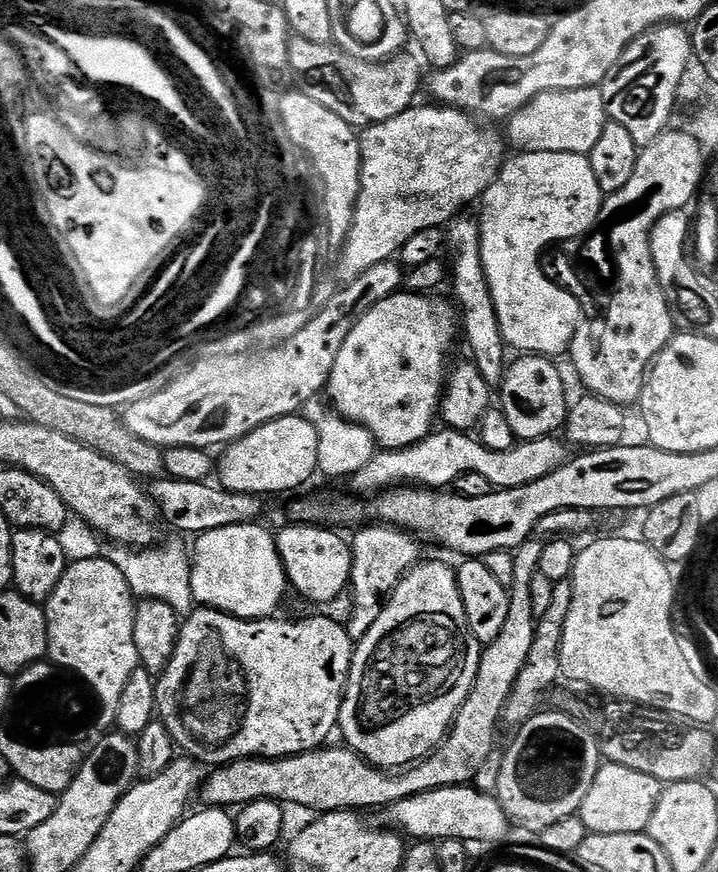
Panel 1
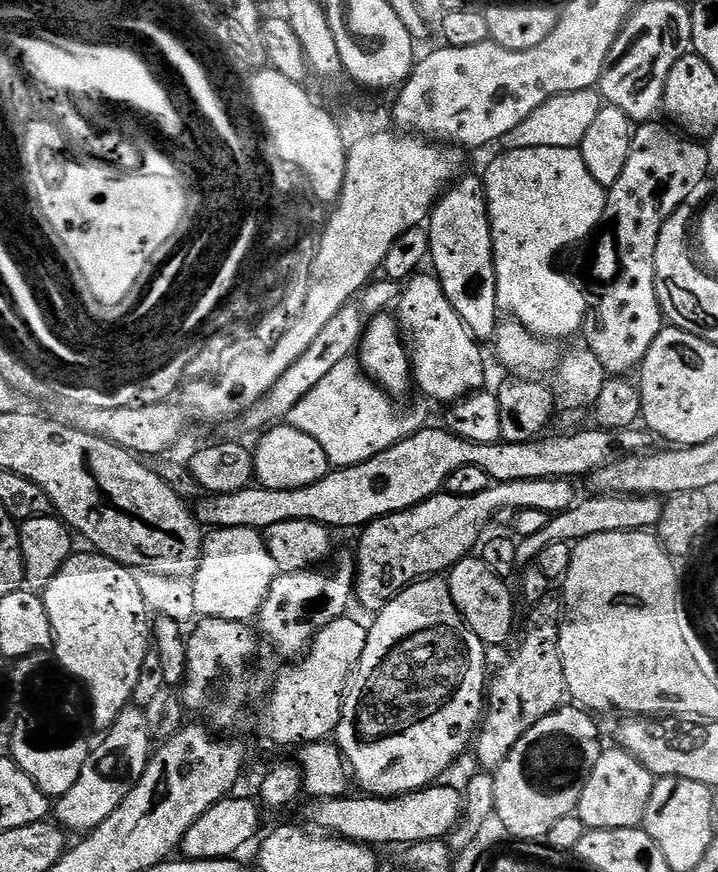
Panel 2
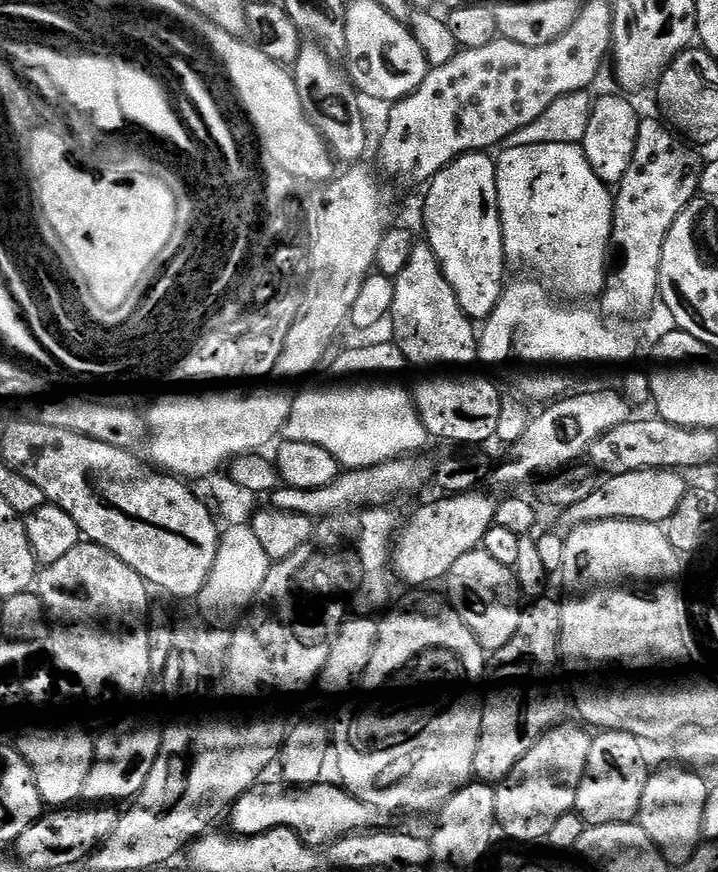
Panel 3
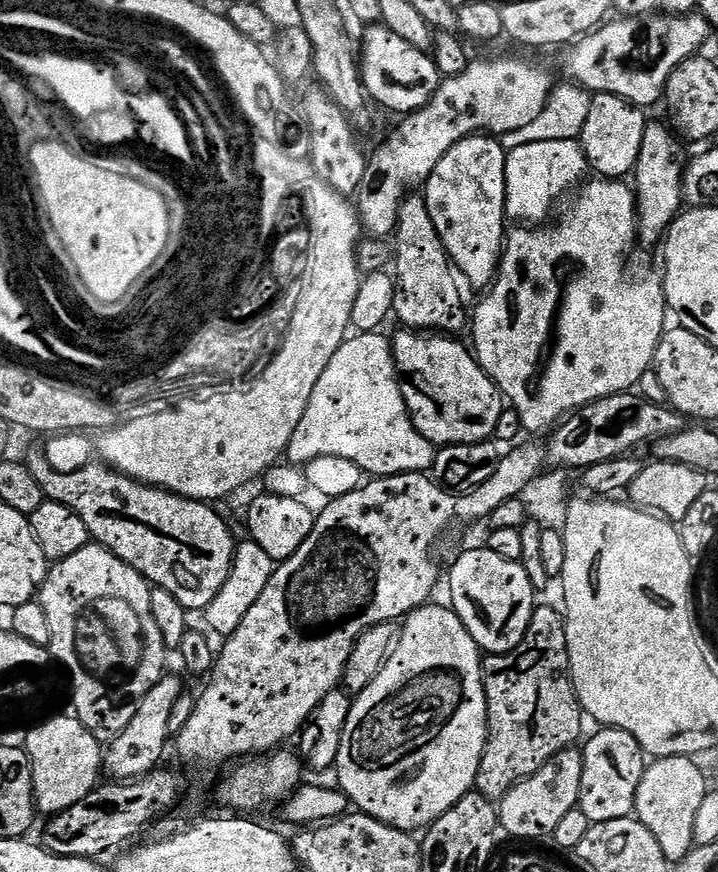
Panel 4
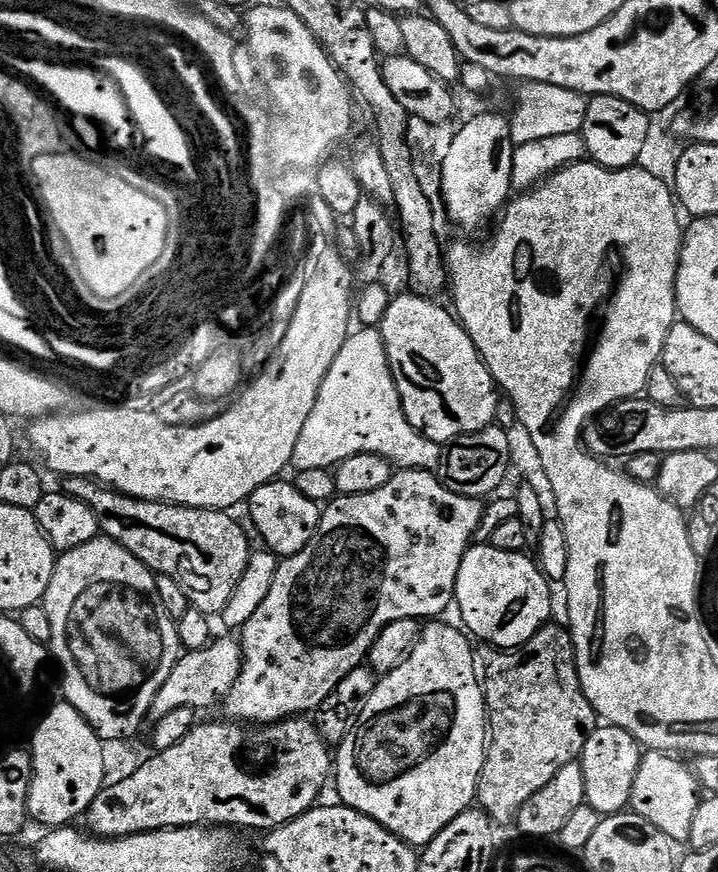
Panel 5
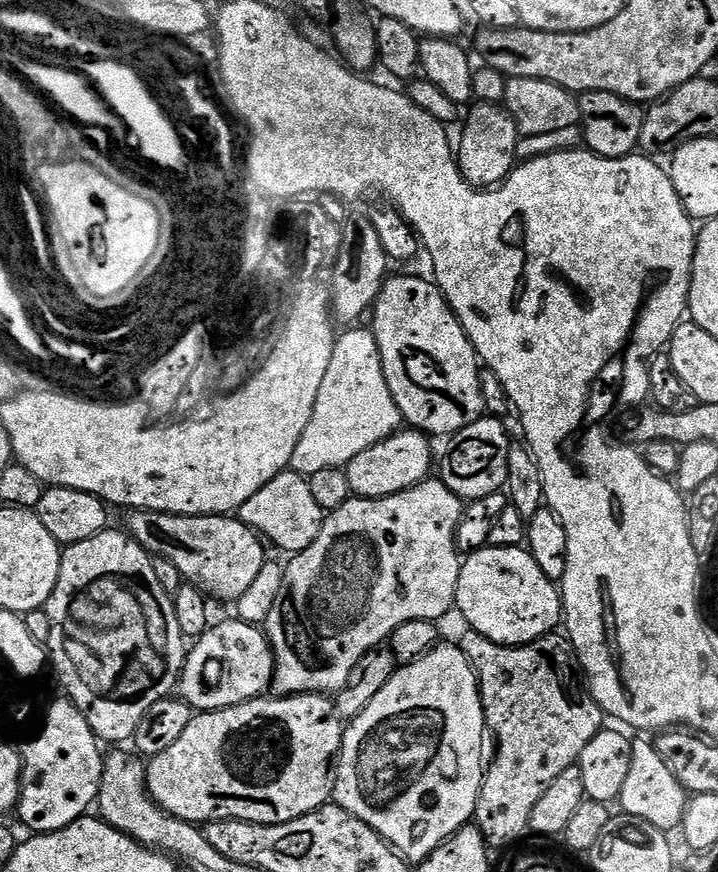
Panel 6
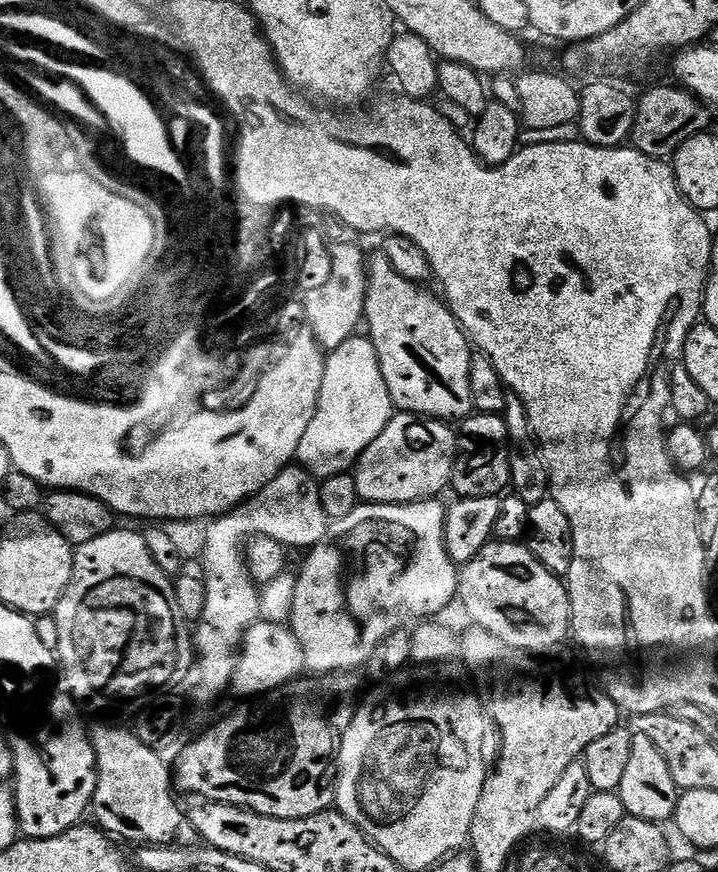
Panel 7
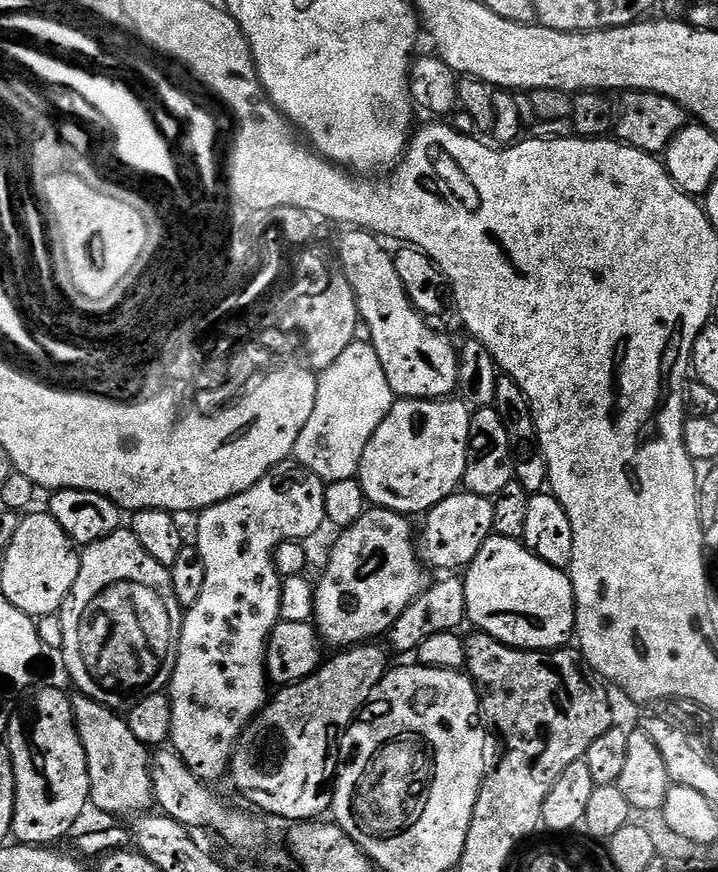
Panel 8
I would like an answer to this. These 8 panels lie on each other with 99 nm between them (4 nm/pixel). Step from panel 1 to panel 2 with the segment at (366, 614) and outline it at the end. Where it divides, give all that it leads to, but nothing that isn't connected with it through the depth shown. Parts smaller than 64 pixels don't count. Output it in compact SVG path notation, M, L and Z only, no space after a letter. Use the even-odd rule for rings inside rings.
M523 480L522 482L493 483L477 496L452 496L443 490L412 508L383 516L364 525L360 536L360 549L355 549L355 599L369 614L385 608L398 593L417 580L436 578L447 573L465 559L468 552L481 543L484 527L499 512L535 509L550 516L564 512L577 501L578 495L567 480Z

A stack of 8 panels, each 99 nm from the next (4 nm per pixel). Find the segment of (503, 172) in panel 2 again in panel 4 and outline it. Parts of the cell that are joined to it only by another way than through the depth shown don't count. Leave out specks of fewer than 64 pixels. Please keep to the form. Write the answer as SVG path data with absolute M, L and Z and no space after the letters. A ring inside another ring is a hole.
M579 140L530 142L526 146L507 149L505 158L507 219L512 222L547 221L549 219L547 216L551 214L556 200L562 199L568 191L571 193L589 172L588 159Z

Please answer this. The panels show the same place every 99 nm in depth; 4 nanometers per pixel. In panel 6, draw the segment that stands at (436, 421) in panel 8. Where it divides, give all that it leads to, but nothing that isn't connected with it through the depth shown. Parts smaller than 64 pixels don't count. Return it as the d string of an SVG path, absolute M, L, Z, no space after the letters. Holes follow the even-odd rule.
M398 430L392 436L388 436L382 442L362 450L358 458L354 458L346 466L350 478L350 490L353 497L365 500L377 500L386 498L390 494L398 494L415 484L421 484L429 479L434 468L434 456L432 460L432 444L425 433L415 430Z

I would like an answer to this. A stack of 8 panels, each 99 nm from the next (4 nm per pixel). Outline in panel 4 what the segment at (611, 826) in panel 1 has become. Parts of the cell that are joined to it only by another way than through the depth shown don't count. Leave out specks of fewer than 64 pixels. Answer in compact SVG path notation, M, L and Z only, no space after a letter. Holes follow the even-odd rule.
M601 727L596 731L600 732L594 733L588 741L585 739L582 744L584 761L582 762L582 790L578 807L582 810L582 814L586 814L586 818L590 818L592 824L601 824L602 822L614 822L618 818L626 818L635 813L638 786L642 782L646 767L646 753L638 742L638 738L634 738L634 734L626 734L626 730Z

